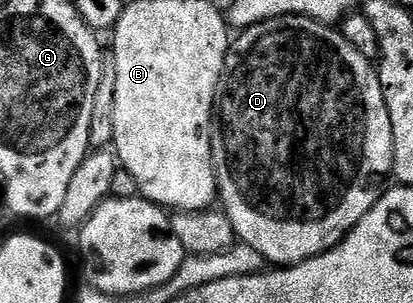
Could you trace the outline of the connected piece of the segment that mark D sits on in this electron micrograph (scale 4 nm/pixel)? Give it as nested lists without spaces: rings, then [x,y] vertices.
[[[277,16],[274,20],[266,20],[262,24],[253,24],[250,28],[241,29],[241,31],[233,37],[230,49],[226,55],[226,61],[224,62],[222,80],[218,83],[218,94],[214,101],[214,118],[210,129],[210,145],[212,146],[212,158],[214,159],[214,173],[218,179],[218,195],[220,197],[221,211],[225,212],[228,219],[232,222],[235,237],[237,237],[241,243],[252,246],[252,250],[259,252],[267,262],[274,266],[303,264],[304,261],[311,260],[314,256],[324,254],[330,248],[336,247],[337,244],[362,221],[364,214],[368,214],[368,210],[372,210],[372,206],[384,191],[384,185],[382,185],[382,183],[384,183],[386,179],[389,181],[394,171],[392,118],[388,118],[388,106],[384,102],[384,90],[380,86],[377,67],[375,67],[371,60],[364,58],[364,54],[360,54],[360,50],[356,50],[356,46],[352,46],[352,42],[345,40],[337,27],[329,24],[321,24],[312,18],[304,18],[303,16]]]

